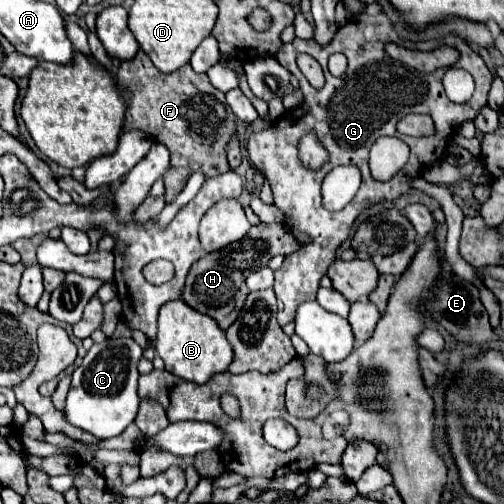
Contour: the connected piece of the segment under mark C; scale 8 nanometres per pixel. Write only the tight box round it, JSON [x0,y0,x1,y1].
[65,338,143,440]

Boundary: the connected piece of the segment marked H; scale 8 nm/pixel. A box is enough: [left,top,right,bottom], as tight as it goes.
[183,224,299,330]

